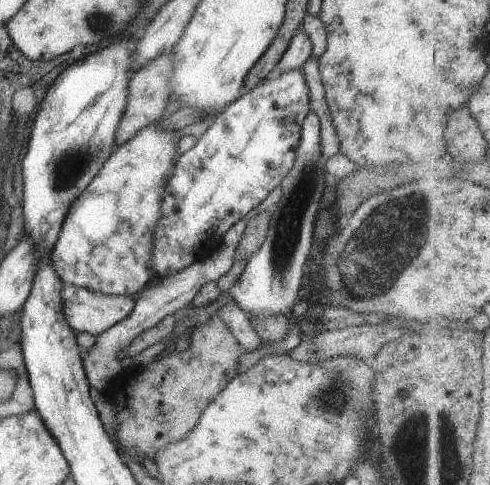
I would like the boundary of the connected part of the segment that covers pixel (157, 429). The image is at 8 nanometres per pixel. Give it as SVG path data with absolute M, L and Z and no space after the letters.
M212 315L208 322L198 323L185 335L190 346L184 351L171 352L158 361L144 366L128 366L109 389L116 410L118 452L127 453L141 464L140 458L156 458L160 448L182 440L194 428L202 411L238 376L238 358L246 352L220 316Z

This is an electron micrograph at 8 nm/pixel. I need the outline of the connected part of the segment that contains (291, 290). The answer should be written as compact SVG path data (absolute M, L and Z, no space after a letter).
M310 111L302 121L300 144L296 149L294 166L281 180L282 197L273 208L264 244L250 260L247 260L242 276L228 290L249 317L260 318L270 314L293 317L302 303L307 261L314 244L314 224L320 208L324 205L324 192L329 182L320 144L320 120Z

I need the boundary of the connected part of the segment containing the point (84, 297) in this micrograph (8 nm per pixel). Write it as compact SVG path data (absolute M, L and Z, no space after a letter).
M63 283L62 312L75 333L99 335L116 322L124 320L135 306L130 295L107 295Z

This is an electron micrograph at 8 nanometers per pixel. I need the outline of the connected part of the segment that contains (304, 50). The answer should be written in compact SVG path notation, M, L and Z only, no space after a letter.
M299 29L294 38L290 41L289 47L278 61L278 64L268 72L265 80L274 80L277 76L282 76L284 72L301 68L308 62L313 50L313 44L308 38L306 31Z

